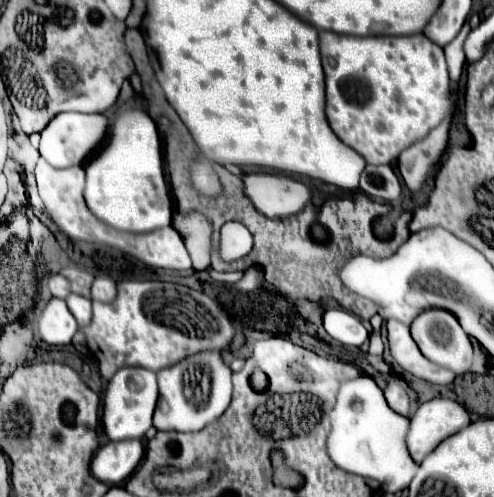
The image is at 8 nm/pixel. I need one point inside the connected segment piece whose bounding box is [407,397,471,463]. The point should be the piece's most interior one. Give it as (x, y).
(437, 419)

